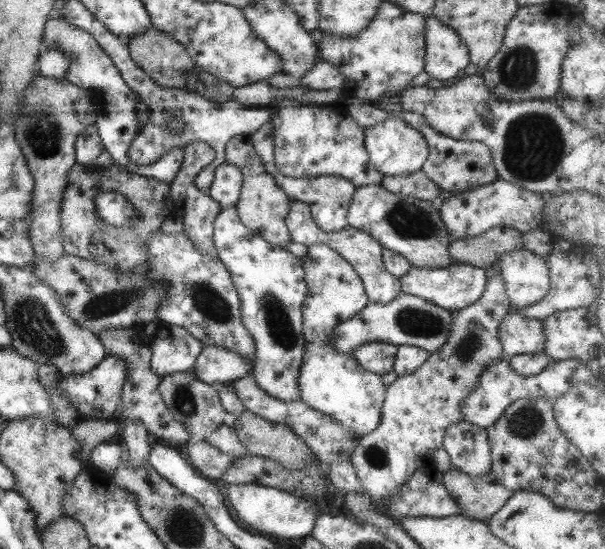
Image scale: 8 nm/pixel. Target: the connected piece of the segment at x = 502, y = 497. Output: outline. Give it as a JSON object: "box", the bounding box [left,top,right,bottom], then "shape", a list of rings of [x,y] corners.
{"box":[441,468,512,521],"shape":[[[452,468],[442,475],[441,482],[458,505],[460,514],[473,520],[488,521],[512,496],[491,471],[475,478]]]}

